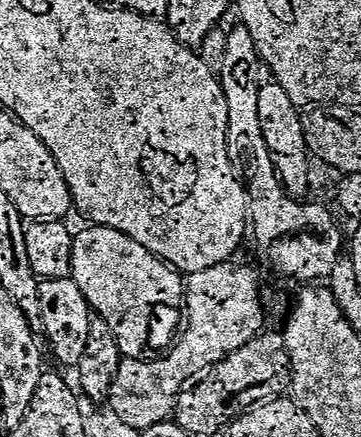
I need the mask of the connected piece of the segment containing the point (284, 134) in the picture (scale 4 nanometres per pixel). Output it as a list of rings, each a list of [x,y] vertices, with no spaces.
[[[261,70],[258,74],[257,116],[261,121],[266,147],[273,156],[274,170],[287,194],[298,199],[305,197],[311,178],[311,154],[310,147],[305,144],[302,115],[295,102],[289,99],[285,88],[267,70]]]

